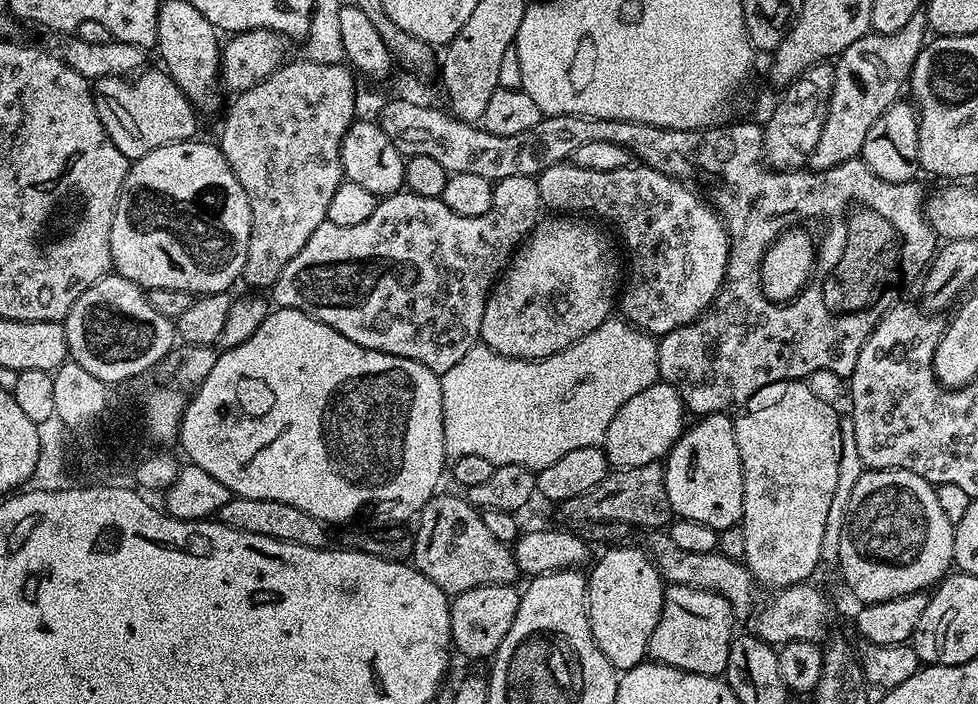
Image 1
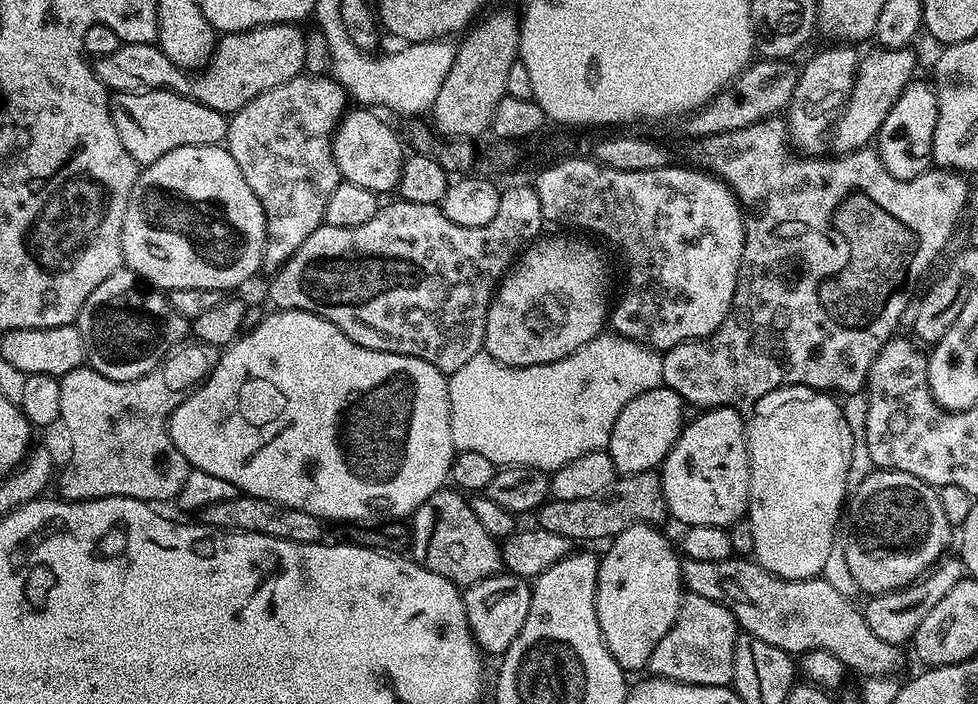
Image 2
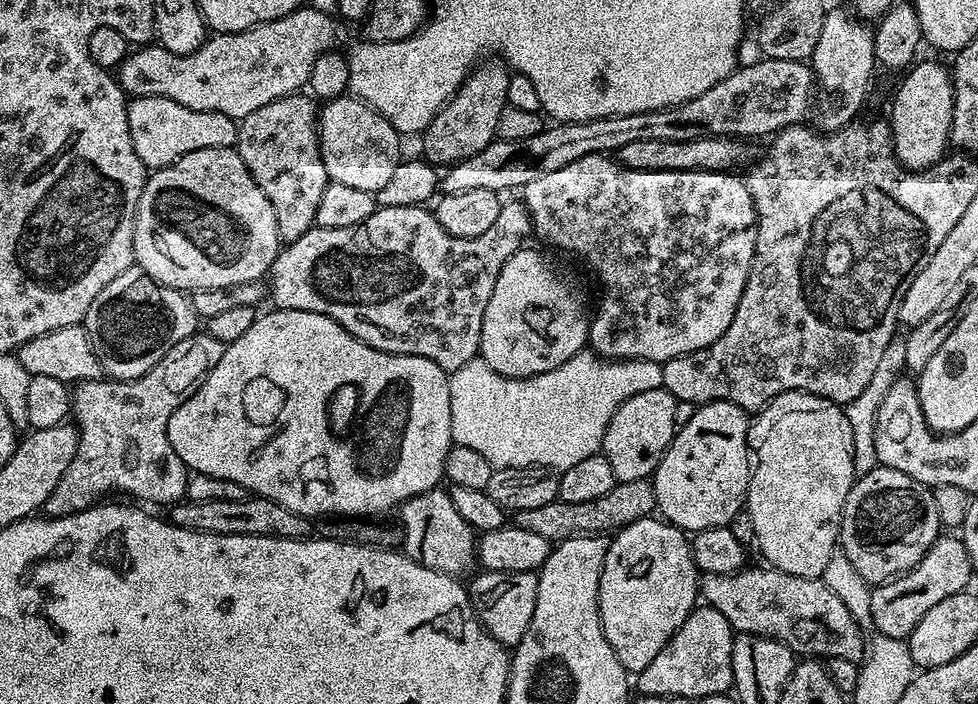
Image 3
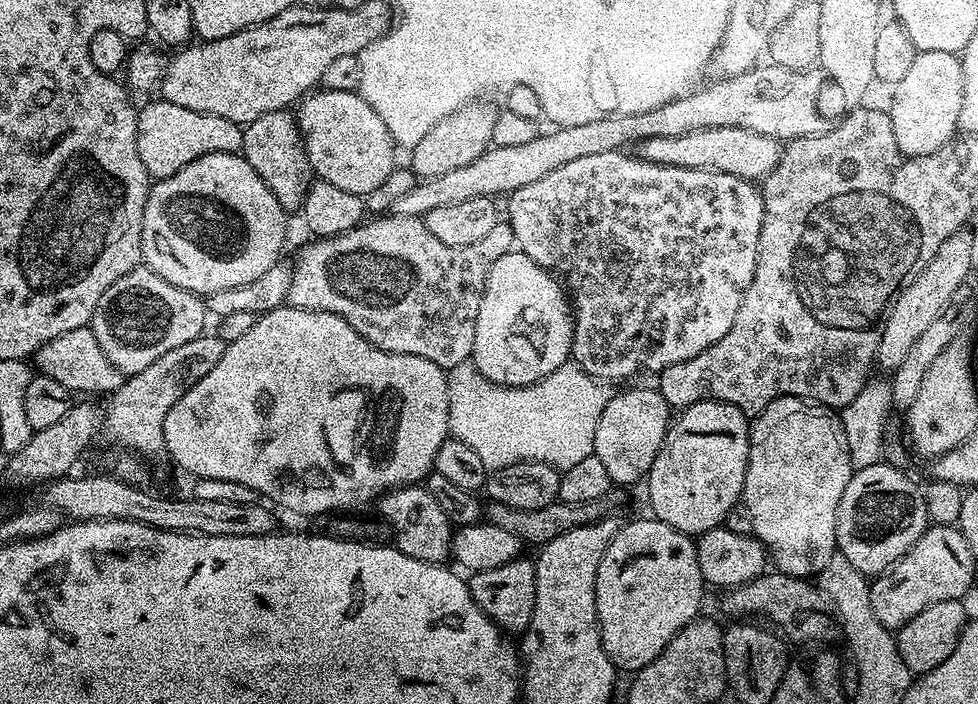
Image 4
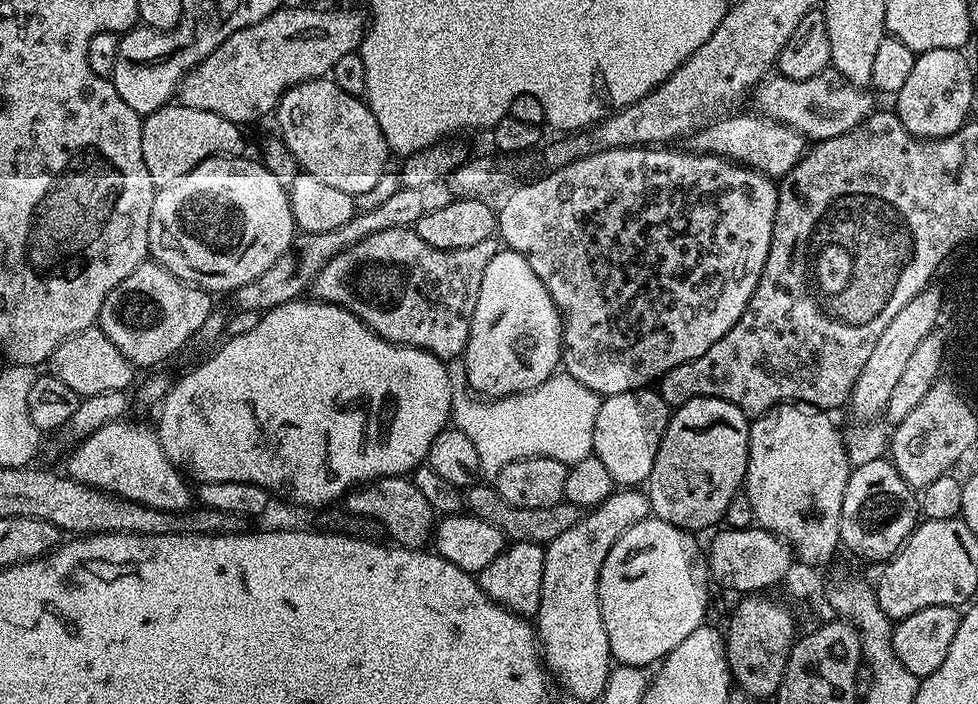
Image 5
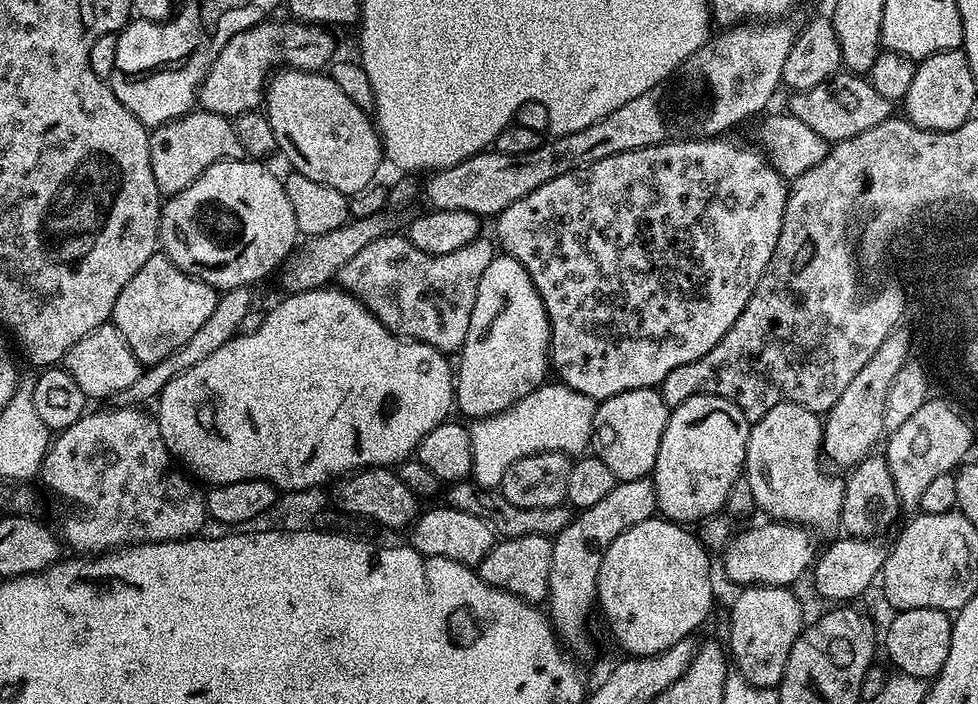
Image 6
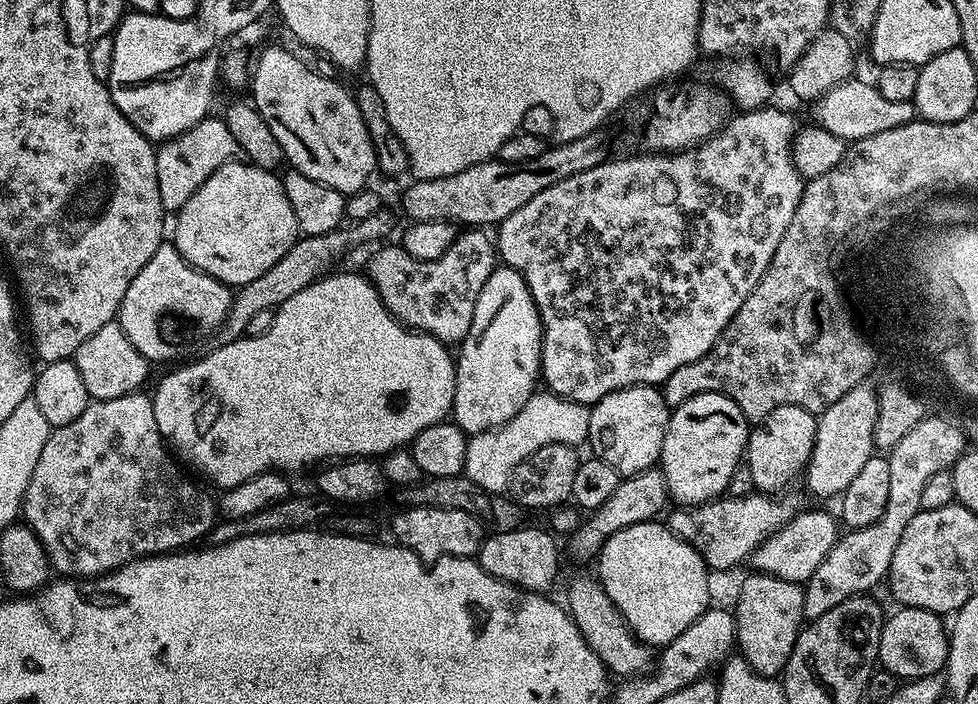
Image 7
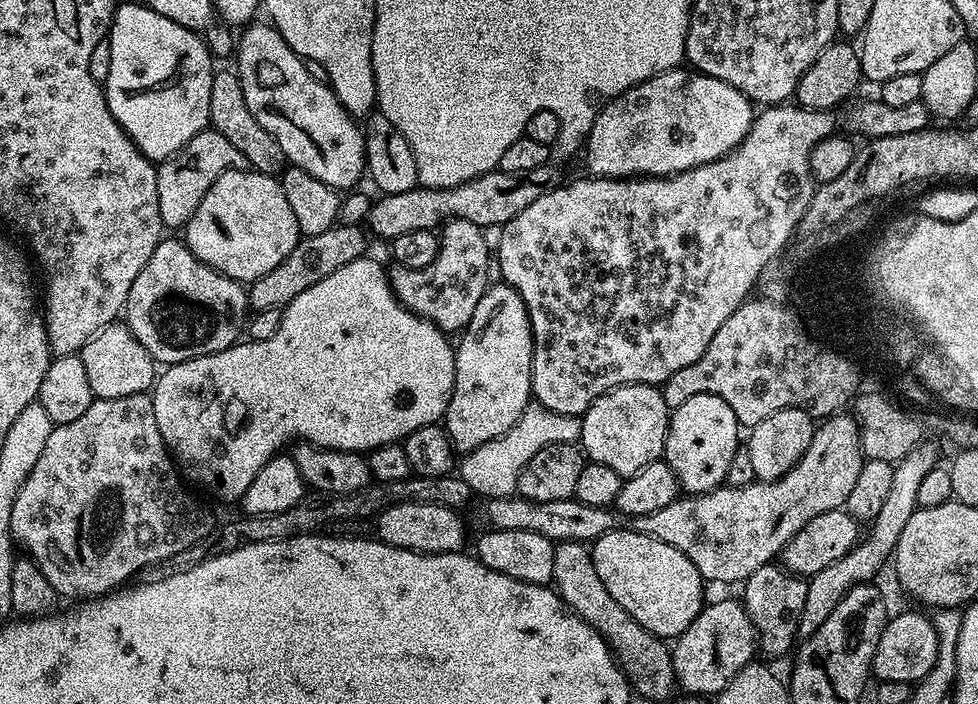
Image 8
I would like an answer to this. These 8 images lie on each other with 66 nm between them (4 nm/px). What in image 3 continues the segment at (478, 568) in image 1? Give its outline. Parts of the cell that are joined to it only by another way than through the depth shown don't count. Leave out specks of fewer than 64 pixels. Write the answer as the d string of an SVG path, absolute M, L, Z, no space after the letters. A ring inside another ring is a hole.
M443 487L431 488L429 492L404 501L398 509L398 515L399 527L404 530L402 551L414 562L457 578L463 577L463 572L471 573L472 567L477 567L477 533L468 525L466 518L454 510L454 502Z

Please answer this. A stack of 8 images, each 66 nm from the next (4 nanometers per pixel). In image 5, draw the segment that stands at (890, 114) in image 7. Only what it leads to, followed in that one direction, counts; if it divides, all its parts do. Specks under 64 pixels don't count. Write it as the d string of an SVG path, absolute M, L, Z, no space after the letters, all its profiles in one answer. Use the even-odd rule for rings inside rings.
M835 70L820 72L814 78L805 80L791 80L772 74L761 80L754 89L755 111L759 115L768 116L771 120L798 130L812 142L838 138L838 134L846 134L858 127L874 111L871 95L873 96L871 91L850 83Z

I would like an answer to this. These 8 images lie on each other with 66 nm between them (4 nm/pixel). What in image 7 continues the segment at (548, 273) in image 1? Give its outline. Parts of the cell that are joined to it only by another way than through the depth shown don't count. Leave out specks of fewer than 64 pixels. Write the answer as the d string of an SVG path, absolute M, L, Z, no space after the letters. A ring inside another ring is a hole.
M497 266L490 274L490 278L486 278L486 286L482 286L482 294L478 294L478 302L474 302L474 322L470 322L470 330L466 334L466 338L460 341L458 345L458 355L455 357L456 366L456 389L454 390L454 402L450 413L451 419L459 428L469 437L476 436L479 432L488 432L491 428L501 428L506 422L510 422L510 418L514 418L514 414L518 414L518 410L522 410L522 406L526 406L526 402L532 393L537 391L538 381L541 379L540 374L540 343L542 342L542 326L540 325L540 315L534 306L534 298L530 294L530 290L526 286L526 282L522 278L522 274L518 274L518 270L507 266Z

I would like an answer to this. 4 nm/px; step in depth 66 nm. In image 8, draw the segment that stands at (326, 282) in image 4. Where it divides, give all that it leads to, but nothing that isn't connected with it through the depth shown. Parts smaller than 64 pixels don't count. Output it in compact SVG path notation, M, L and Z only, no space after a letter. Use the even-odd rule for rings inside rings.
M465 220L447 221L446 229L448 233L443 233L442 243L434 262L430 266L421 268L393 267L390 272L392 282L392 293L399 300L403 308L409 308L416 316L421 316L423 320L428 320L434 326L438 326L445 334L463 333L464 327L474 318L474 309L477 308L482 294L490 287L488 280L488 260L490 264L490 249L486 246L484 229L479 228L474 222Z

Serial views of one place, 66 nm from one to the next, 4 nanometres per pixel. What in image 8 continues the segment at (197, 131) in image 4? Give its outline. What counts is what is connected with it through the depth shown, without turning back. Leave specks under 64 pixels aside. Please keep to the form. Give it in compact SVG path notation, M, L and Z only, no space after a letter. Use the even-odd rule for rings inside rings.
M209 126L203 132L194 134L182 150L178 150L170 158L159 161L156 169L158 178L158 210L162 214L162 222L165 229L183 229L188 219L198 208L198 202L206 198L206 190L214 186L214 182L222 174L226 174L231 168L234 170L245 170L249 162L242 151L236 150L229 139L216 132L216 129Z

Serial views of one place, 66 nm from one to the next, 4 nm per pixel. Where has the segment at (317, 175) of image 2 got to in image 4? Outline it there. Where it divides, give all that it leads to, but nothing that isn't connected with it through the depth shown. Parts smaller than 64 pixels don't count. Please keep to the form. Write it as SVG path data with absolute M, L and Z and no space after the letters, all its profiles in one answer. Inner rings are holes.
M291 111L262 114L262 118L254 118L254 122L243 125L244 147L242 155L250 166L274 190L274 198L286 210L299 209L303 205L308 188L311 186L314 173L308 155L304 149L304 140L300 136L300 125ZM292 115L292 116L291 116Z

